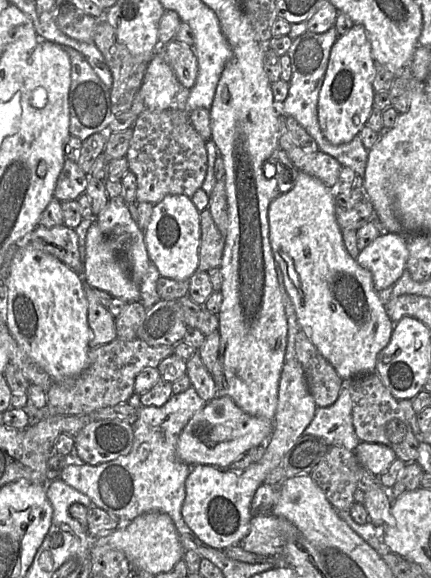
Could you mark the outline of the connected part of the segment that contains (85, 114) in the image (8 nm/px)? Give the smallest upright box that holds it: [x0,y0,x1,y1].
[63,47,114,141]

